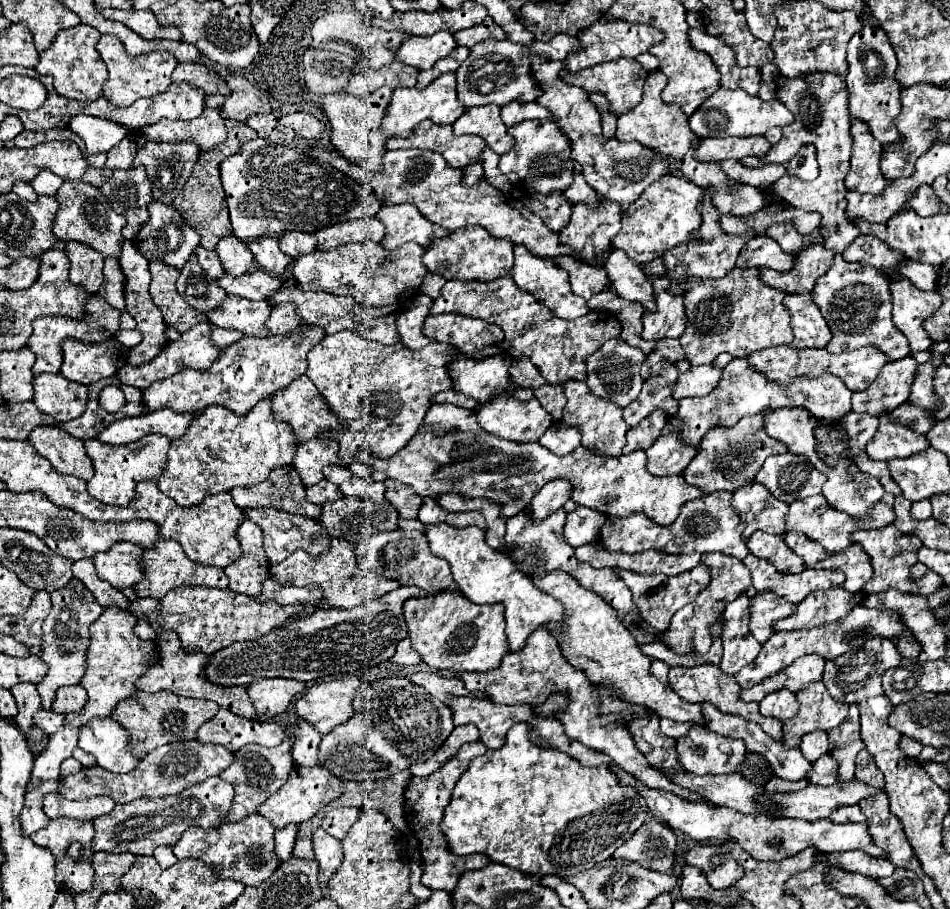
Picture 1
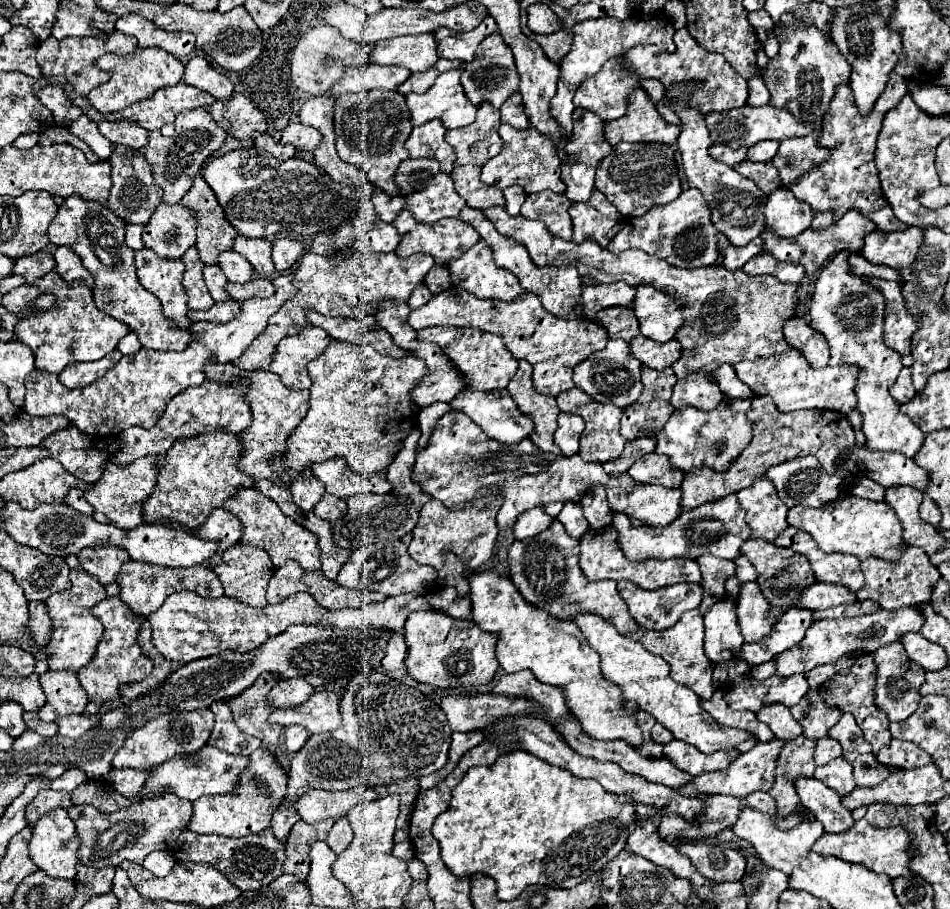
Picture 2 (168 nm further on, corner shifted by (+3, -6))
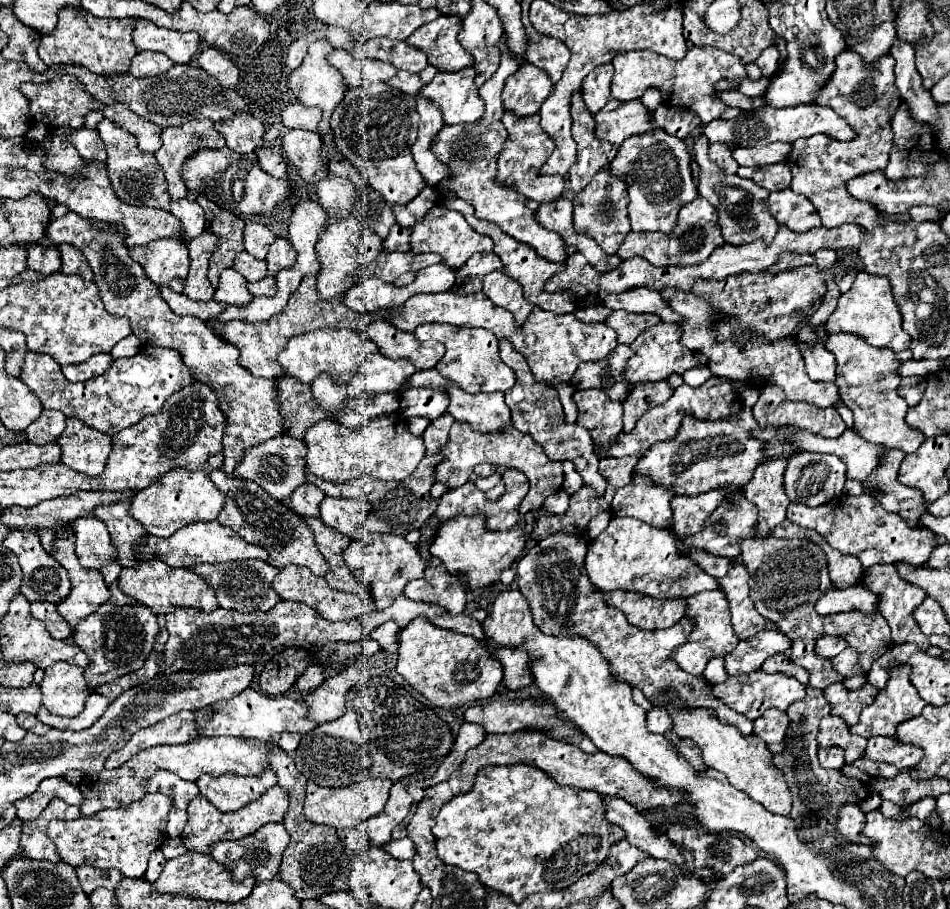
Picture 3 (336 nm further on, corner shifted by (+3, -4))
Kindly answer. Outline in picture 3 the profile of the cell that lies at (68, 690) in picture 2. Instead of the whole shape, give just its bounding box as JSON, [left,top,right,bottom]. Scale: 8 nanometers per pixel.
[41,662,91,718]

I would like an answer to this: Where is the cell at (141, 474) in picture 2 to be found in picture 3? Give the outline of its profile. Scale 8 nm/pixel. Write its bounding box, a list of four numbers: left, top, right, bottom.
[95,500,147,568]

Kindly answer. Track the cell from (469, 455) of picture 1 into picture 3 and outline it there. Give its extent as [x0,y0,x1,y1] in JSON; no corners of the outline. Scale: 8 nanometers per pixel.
[437,422,563,514]

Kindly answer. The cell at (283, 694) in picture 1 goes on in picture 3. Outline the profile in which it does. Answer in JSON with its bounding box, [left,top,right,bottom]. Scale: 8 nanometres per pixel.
[295,664,325,692]

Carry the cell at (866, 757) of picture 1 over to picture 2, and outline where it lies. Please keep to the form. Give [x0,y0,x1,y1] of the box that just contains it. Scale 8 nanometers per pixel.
[853,754,889,786]

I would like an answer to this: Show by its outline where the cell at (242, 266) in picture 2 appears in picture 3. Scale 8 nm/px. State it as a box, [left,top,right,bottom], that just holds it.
[233,252,267,282]

